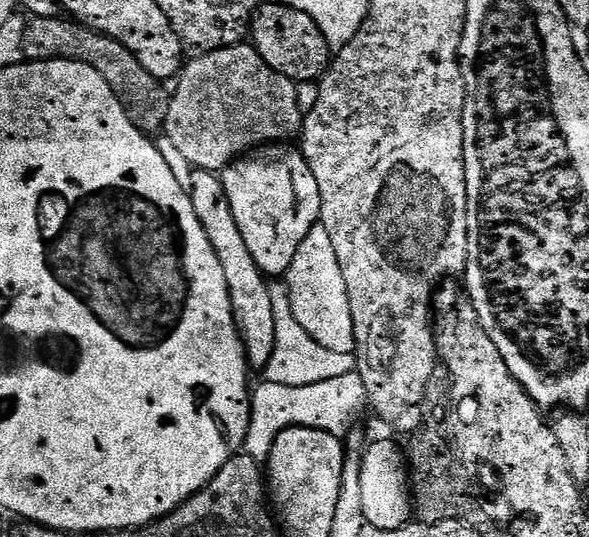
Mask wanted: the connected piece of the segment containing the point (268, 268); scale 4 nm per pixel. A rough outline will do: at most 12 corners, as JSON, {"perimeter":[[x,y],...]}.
{"perimeter":[[270,144],[220,177],[240,236],[285,275],[322,217],[301,149]]}

